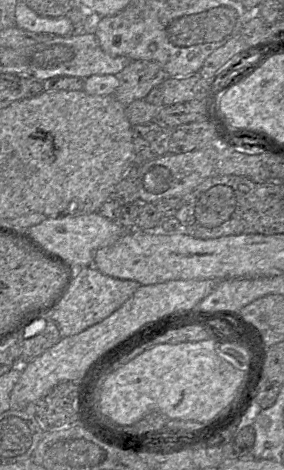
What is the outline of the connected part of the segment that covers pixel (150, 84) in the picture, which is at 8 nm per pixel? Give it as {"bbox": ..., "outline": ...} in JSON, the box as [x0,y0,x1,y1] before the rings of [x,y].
{"bbox":[113,60,167,106],"outline":[[[132,60],[117,76],[119,86],[113,95],[125,106],[145,99],[154,87],[161,85],[167,78],[158,63],[148,60]]]}

